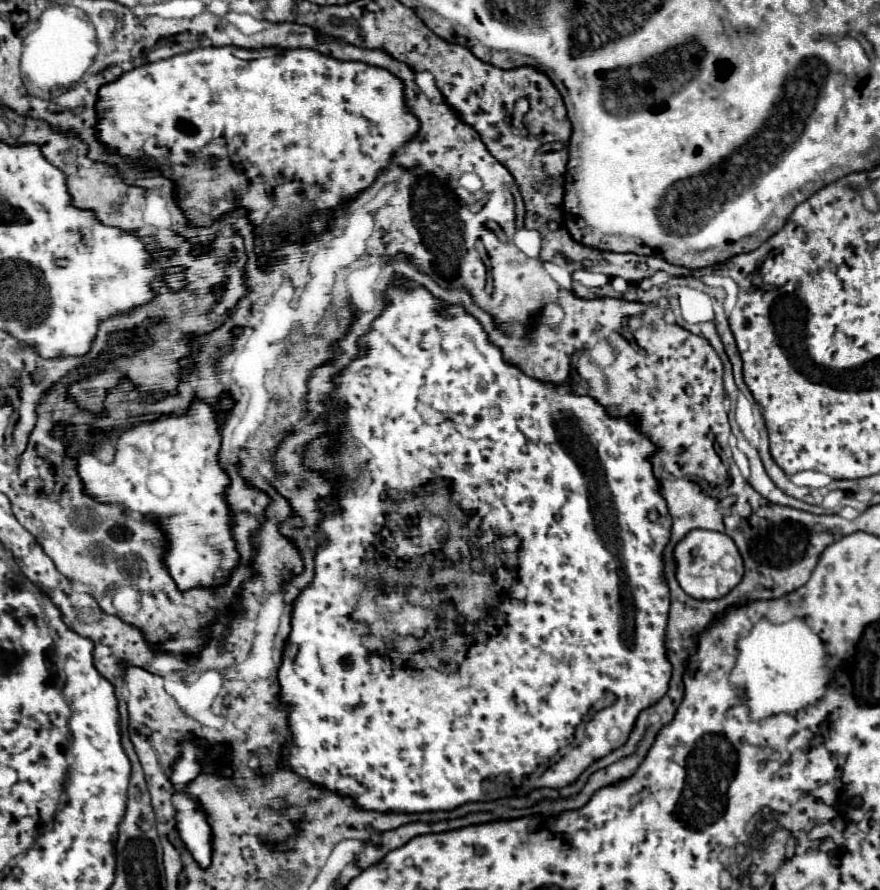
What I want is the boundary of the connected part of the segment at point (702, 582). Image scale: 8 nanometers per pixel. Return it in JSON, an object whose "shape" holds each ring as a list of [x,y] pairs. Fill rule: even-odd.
{"shape":[[[691,530],[679,546],[673,548],[673,558],[675,558],[675,578],[679,586],[683,588],[685,594],[697,600],[711,600],[711,598],[721,598],[725,596],[735,584],[739,584],[743,576],[741,568],[741,556],[737,552],[735,542],[721,534],[721,532],[711,532],[711,530]],[[725,556],[735,560],[735,566],[725,570]]]}

